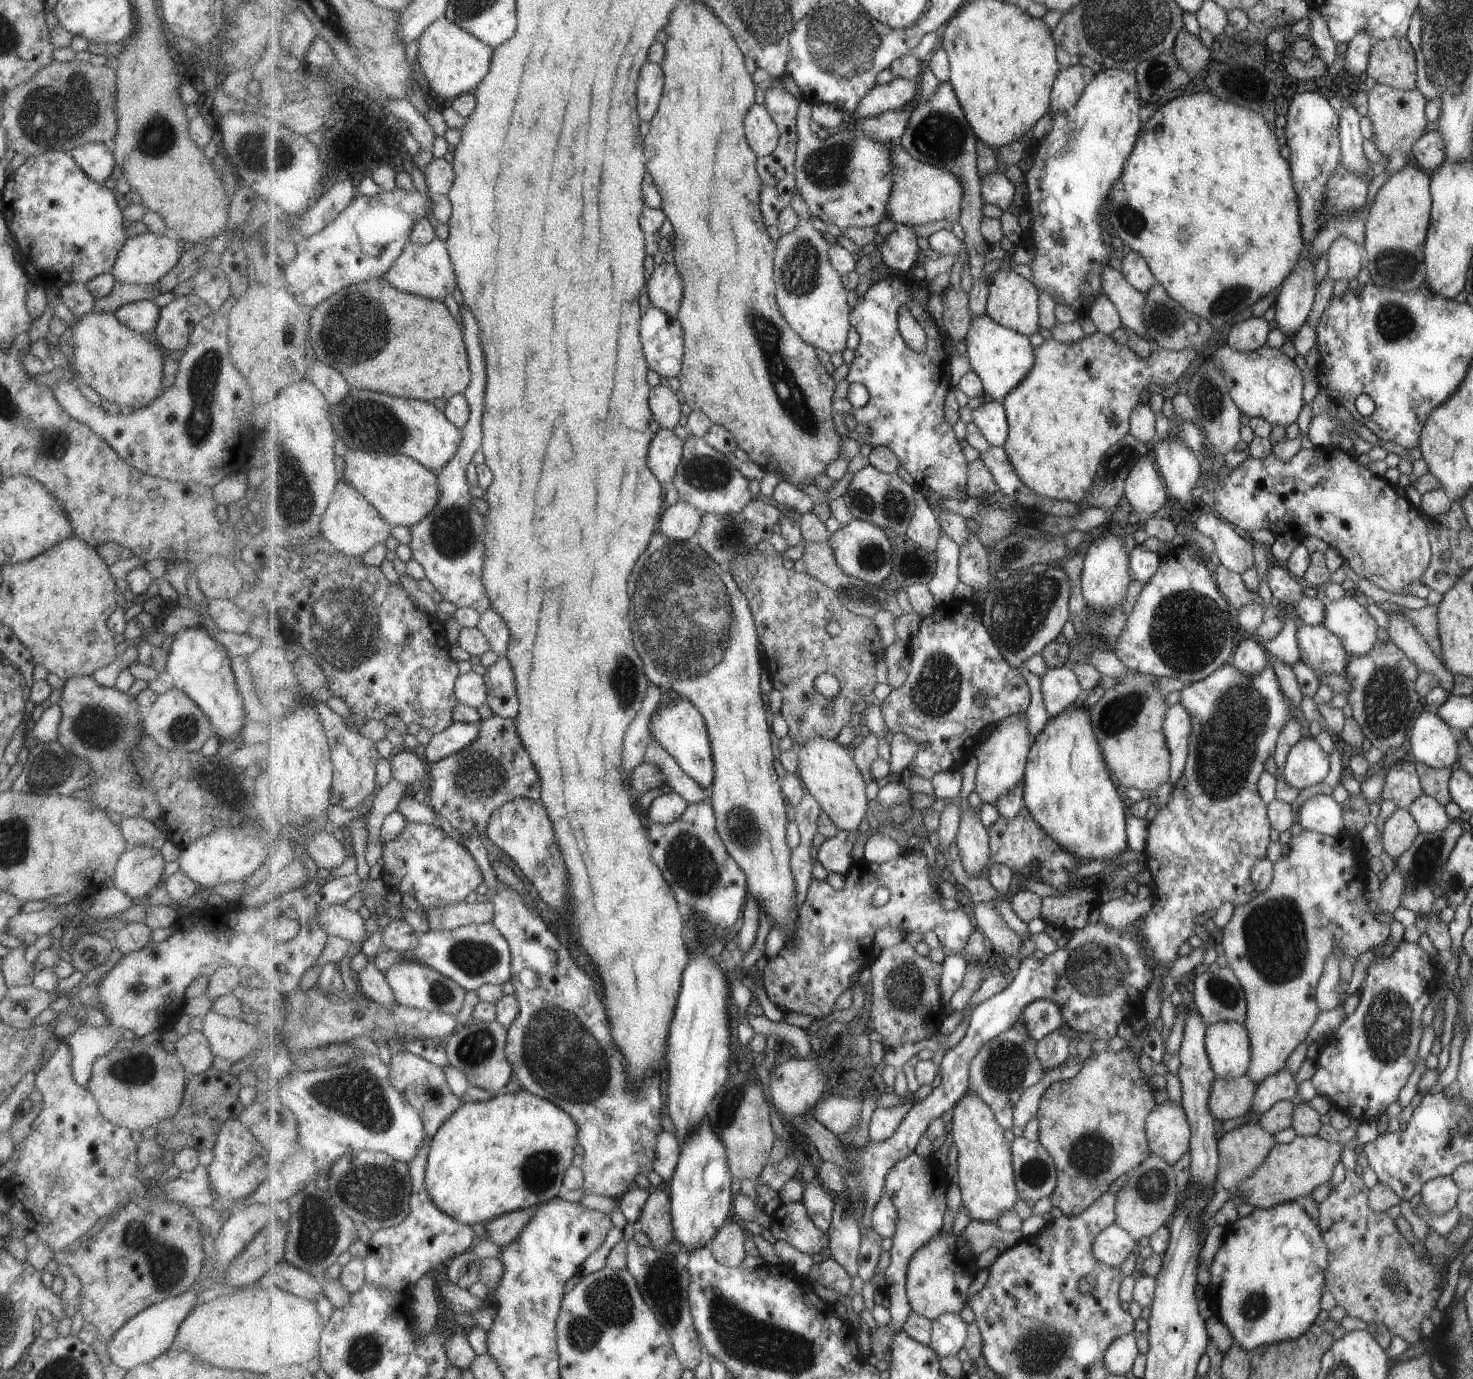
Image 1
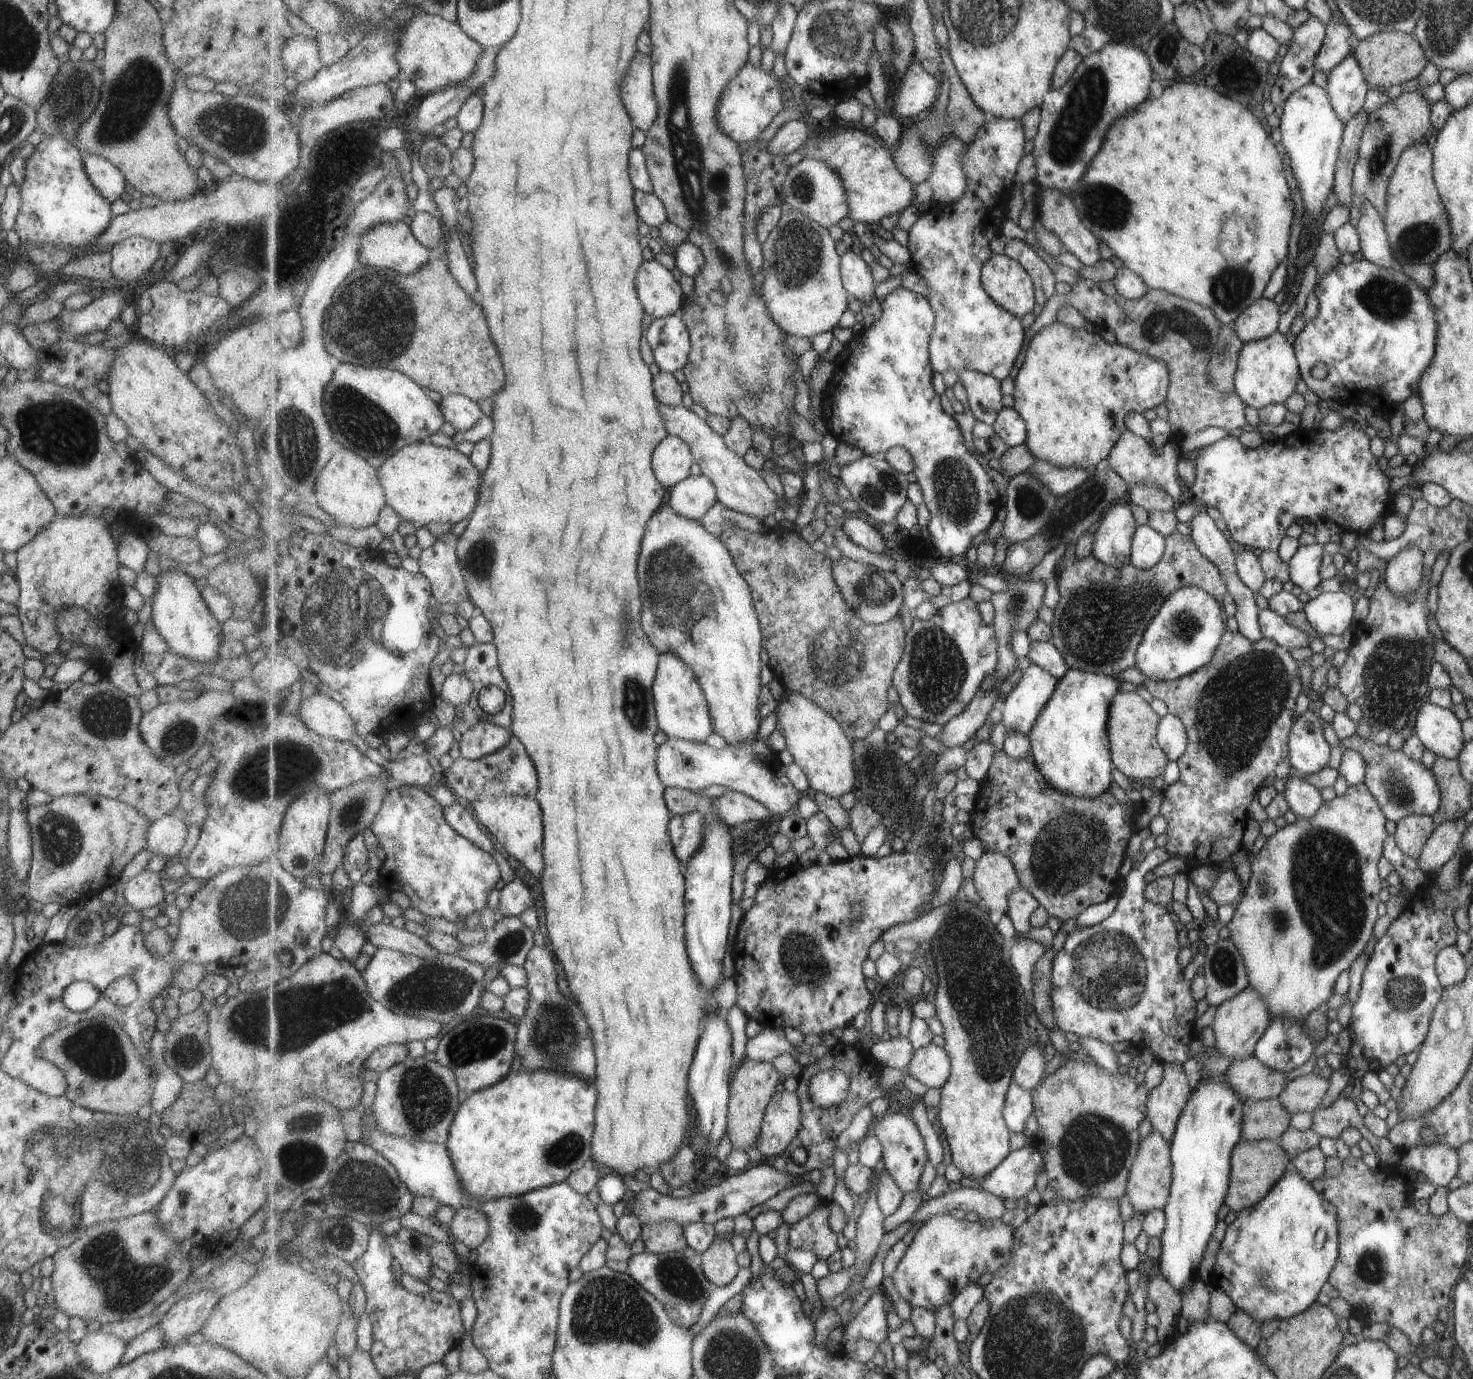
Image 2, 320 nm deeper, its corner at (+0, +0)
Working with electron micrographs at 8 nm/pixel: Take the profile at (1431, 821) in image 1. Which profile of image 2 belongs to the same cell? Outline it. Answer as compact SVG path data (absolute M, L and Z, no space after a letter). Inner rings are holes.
M1353 734L1343 740L1347 748L1355 750L1365 762L1363 783L1377 800L1382 814L1393 823L1397 823L1408 815L1429 815L1438 811L1441 805L1441 792L1437 780L1430 770L1424 768L1419 761L1407 758L1401 749L1389 750L1386 745L1376 746L1370 737L1360 739Z

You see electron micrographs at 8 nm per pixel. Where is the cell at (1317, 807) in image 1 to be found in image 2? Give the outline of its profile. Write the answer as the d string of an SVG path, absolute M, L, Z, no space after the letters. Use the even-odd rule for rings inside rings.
M1297 776L1282 780L1285 785L1282 796L1285 798L1289 810L1296 817L1313 817L1318 812L1319 806L1323 804L1320 790L1315 789L1311 784L1307 784L1305 780Z

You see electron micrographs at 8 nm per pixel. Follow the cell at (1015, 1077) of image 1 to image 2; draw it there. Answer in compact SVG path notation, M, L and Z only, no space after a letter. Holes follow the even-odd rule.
M1012 1082L1007 1094L1004 1116L1009 1129L1015 1132L1025 1130L1025 1122L1029 1116L1034 1115L1034 1095L1032 1090L1027 1090L1019 1086L1017 1082Z

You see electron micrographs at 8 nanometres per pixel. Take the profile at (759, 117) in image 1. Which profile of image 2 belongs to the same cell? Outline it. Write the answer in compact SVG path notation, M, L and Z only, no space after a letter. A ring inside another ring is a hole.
M746 62L740 73L734 76L734 80L726 86L725 94L719 102L719 126L725 134L728 134L735 142L753 143L753 140L773 122L773 118L784 109L781 88L784 88L775 76L775 72L767 72L762 65Z

